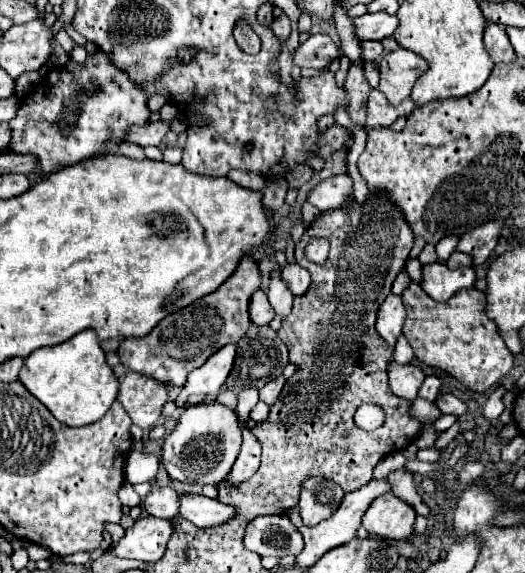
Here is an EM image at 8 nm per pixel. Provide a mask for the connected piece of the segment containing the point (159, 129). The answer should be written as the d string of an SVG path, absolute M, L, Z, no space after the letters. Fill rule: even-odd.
M162 120L148 122L142 126L130 126L130 130L126 132L126 140L134 142L138 146L160 146L160 142L168 130L170 130L170 124L162 122Z

